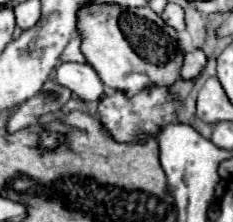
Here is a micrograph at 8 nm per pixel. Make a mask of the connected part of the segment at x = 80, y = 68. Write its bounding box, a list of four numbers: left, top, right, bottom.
[55,62,105,102]

